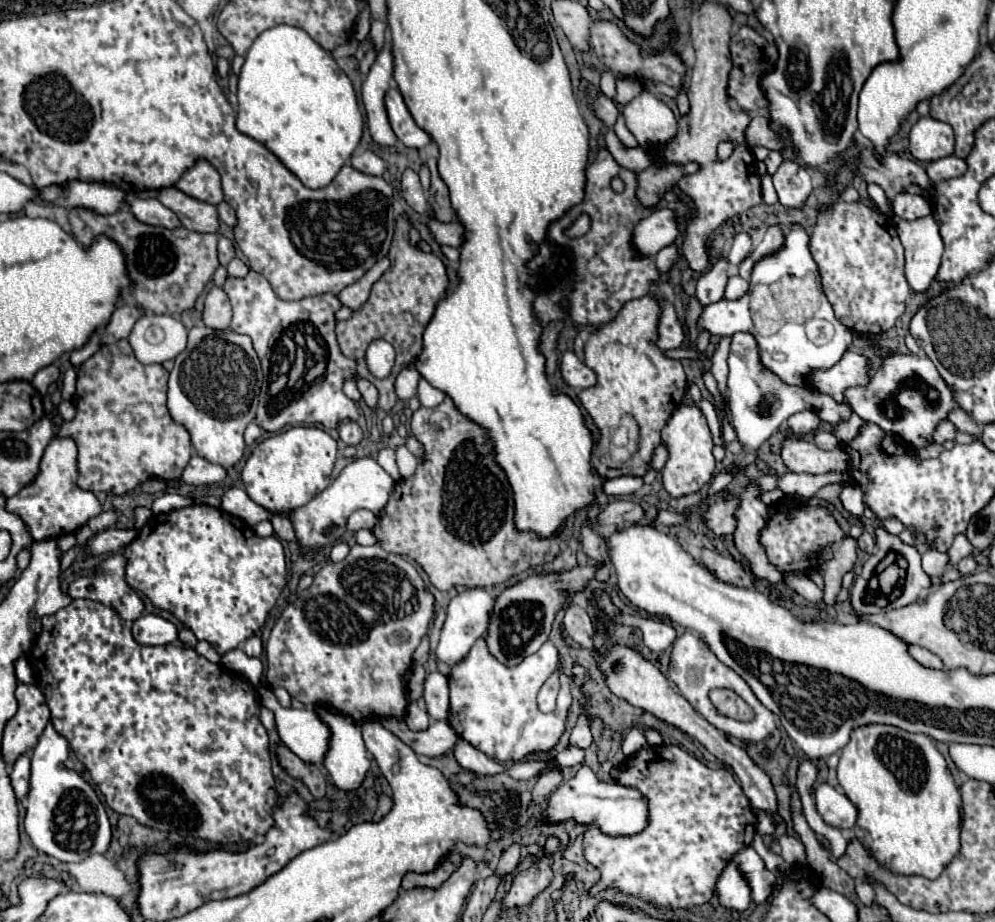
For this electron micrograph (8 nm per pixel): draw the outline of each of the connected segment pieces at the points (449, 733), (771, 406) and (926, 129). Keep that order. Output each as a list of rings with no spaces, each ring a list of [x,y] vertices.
[[[386,718],[384,726],[394,732],[402,742],[406,742],[416,754],[424,754],[430,758],[446,754],[458,742],[458,734],[454,732],[454,728],[450,728],[448,720],[436,720],[420,732],[410,730],[404,720],[398,718]]]
[[[736,332],[732,336],[728,366],[730,366],[728,406],[730,406],[734,432],[738,436],[738,442],[742,444],[744,452],[758,450],[772,436],[772,432],[796,412],[814,410],[821,420],[833,426],[838,426],[840,422],[848,420],[852,414],[852,408],[846,402],[836,402],[834,398],[815,390],[794,388],[794,386],[782,382],[772,372],[768,372],[760,362],[756,340],[748,332]]]
[[[918,118],[910,128],[910,152],[920,162],[934,162],[954,152],[954,130],[934,118]]]

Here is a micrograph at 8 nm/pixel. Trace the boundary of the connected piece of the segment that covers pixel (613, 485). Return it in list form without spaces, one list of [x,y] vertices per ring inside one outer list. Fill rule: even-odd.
[[[620,476],[620,478],[612,478],[612,480],[604,480],[602,490],[608,496],[628,496],[634,494],[636,490],[642,488],[642,478],[638,476]]]

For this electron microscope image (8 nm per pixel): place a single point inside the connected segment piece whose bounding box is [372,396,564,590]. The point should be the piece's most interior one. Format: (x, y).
(455, 517)

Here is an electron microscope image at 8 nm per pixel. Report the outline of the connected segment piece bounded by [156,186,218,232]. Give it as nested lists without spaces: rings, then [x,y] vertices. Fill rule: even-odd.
[[[176,186],[160,188],[156,196],[166,208],[174,210],[188,230],[194,232],[218,232],[218,212],[216,206],[186,196]]]

